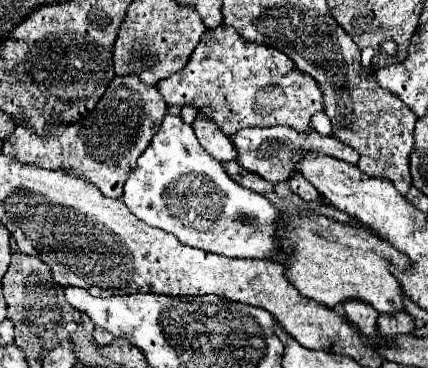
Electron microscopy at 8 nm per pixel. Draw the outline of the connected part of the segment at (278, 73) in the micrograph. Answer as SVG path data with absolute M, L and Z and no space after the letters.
M230 26L208 30L186 68L158 82L158 92L164 96L166 106L182 108L192 102L198 112L210 114L226 136L248 126L278 124L308 132L312 128L312 116L324 110L322 92L314 78L300 72L284 52L264 44L244 42Z

